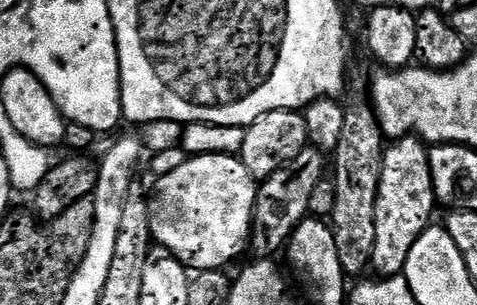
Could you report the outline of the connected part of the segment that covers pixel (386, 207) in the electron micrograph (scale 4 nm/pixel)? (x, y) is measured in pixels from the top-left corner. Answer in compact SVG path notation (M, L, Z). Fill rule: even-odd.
M416 136L390 141L385 147L385 155L381 161L379 192L375 200L375 252L371 263L374 275L394 278L397 274L404 274L407 256L411 256L411 248L415 248L415 240L419 240L421 233L429 229L431 225L429 217L433 214L433 206L437 205L435 188L431 184L429 146Z

